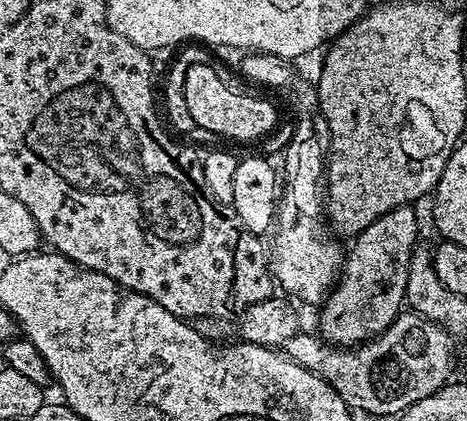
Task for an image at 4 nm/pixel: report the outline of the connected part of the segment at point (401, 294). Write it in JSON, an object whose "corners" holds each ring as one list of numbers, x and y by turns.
{"corners":[[411,205,394,208,386,212,386,216,374,220,370,228,355,235,353,242,356,243,353,244,352,250,350,246,347,251,338,281,318,310,320,313,318,334,324,341,339,347,357,347,378,337,401,313,407,292,408,265,411,262,412,251,418,245,416,237,420,234,420,222,412,210,415,209]]}

